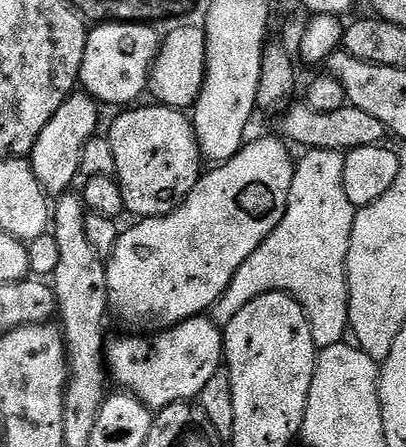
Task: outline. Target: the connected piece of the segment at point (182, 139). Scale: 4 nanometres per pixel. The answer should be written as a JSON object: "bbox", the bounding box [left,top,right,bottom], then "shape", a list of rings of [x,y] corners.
{"bbox":[108,105,204,219],"shape":[[[134,105],[114,119],[108,138],[112,157],[116,157],[114,175],[129,214],[142,219],[170,215],[192,193],[204,171],[202,151],[198,148],[194,124],[177,107]]]}

